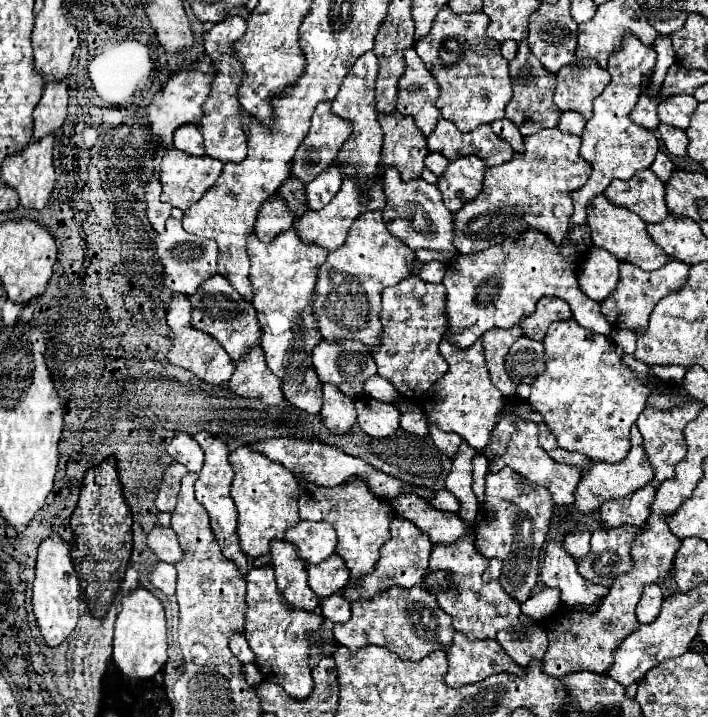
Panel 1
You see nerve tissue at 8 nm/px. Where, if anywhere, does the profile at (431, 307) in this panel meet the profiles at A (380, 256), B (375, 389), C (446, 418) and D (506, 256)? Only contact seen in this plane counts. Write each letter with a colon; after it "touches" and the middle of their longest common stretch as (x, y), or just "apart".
A: touches (380, 309)
B: touches (391, 384)
C: touches (441, 375)
D: touches (444, 310)

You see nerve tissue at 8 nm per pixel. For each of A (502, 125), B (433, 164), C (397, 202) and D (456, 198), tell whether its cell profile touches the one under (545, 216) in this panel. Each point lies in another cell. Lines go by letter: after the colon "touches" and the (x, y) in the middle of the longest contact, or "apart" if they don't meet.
A: touches (524, 147)
B: apart
C: touches (453, 233)
D: touches (477, 193)

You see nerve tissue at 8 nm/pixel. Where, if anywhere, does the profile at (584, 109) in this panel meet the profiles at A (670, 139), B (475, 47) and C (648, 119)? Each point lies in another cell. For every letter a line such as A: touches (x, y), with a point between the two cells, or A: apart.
A: apart
B: apart
C: apart

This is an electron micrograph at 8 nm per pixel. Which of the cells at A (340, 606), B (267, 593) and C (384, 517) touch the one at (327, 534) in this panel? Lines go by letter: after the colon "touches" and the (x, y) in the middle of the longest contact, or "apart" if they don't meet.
A: apart
B: apart
C: touches (328, 523)

